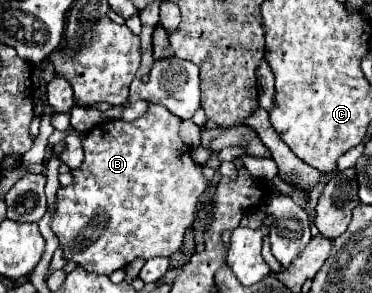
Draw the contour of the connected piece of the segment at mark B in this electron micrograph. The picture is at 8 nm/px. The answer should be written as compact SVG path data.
M150 102L148 104L148 110L132 120L132 122L124 122L124 120L106 120L106 122L100 122L96 124L86 140L84 140L84 162L80 168L76 170L70 170L70 174L74 176L74 182L70 186L60 186L58 192L56 192L56 204L54 204L54 212L52 214L52 232L56 234L56 238L60 240L60 246L62 246L62 258L66 262L74 262L76 266L84 268L86 272L96 272L96 274L106 274L110 276L114 270L120 270L124 266L128 266L134 258L144 258L144 260L150 260L154 256L172 256L176 250L182 248L182 240L184 240L184 234L186 230L192 226L194 222L194 212L196 212L196 202L198 202L198 196L206 190L208 186L208 180L204 178L202 174L202 166L198 162L192 160L190 156L190 148L180 140L178 136L178 128L180 128L180 120L176 116L172 116L172 112L168 108L162 108L162 104L154 104Z

